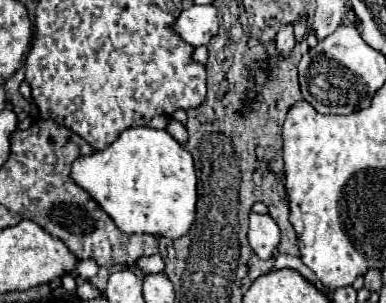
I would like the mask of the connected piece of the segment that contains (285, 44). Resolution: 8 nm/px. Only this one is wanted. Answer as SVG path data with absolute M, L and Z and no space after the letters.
M283 23L279 33L277 33L277 51L281 55L287 55L295 47L295 35L293 35L293 25Z

